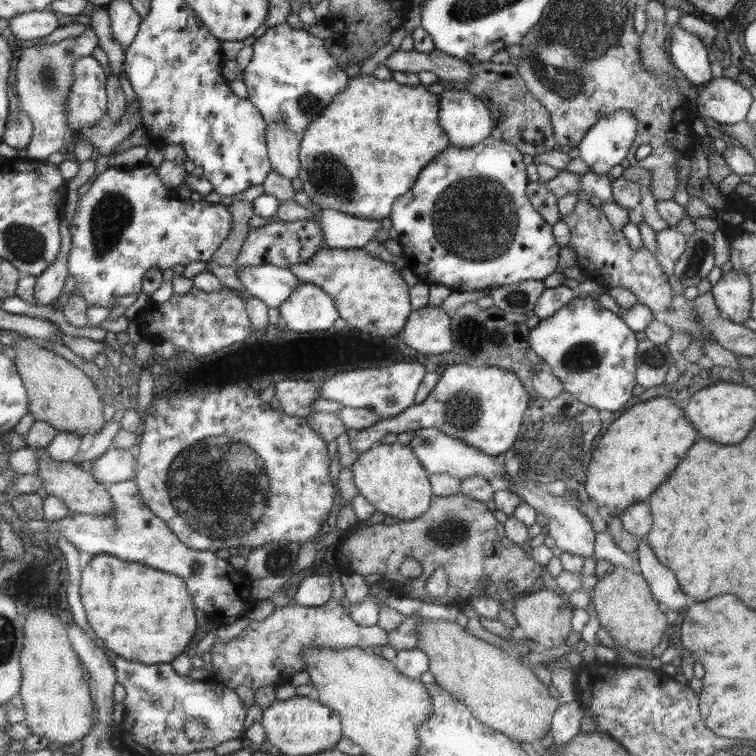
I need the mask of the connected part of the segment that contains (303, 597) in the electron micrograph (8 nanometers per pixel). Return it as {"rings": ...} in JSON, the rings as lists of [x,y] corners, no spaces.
{"rings":[[[323,571],[304,578],[299,586],[289,593],[291,602],[307,608],[323,606],[331,597],[332,581]]]}

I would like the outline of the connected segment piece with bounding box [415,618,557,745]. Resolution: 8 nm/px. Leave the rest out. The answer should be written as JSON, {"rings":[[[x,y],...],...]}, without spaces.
{"rings":[[[423,618],[416,626],[416,633],[415,649],[427,655],[428,670],[434,678],[434,683],[457,698],[459,702],[464,703],[473,716],[485,726],[501,731],[501,734],[508,735],[510,739],[517,739],[517,742],[529,742],[534,745],[537,745],[537,742],[550,730],[552,714],[557,708],[557,700],[549,696],[547,688],[533,676],[533,669],[522,664],[518,657],[477,639],[459,624],[455,624],[454,620]]]}

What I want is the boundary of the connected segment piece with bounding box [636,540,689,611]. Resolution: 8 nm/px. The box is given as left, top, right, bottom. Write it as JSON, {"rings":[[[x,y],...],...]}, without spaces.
{"rings":[[[639,540],[636,546],[636,553],[636,571],[647,580],[657,602],[665,604],[667,608],[675,611],[686,607],[687,604],[685,602],[689,598],[681,592],[673,572],[667,570],[658,561],[650,546]]]}

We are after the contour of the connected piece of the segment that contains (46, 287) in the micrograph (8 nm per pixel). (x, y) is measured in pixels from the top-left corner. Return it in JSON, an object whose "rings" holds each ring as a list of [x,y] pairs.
{"rings":[[[67,232],[61,238],[61,250],[56,254],[55,260],[36,277],[33,288],[33,305],[47,306],[62,294],[61,289],[65,284],[65,278],[70,275],[67,268],[70,246],[70,235]]]}

